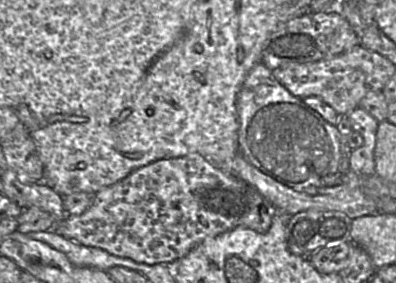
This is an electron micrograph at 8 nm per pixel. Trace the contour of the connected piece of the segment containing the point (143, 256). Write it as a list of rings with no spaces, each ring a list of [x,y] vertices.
[[[199,154],[161,159],[132,171],[122,180],[92,195],[89,208],[80,215],[69,215],[55,224],[58,234],[89,247],[148,265],[170,264],[186,256],[203,241],[236,227],[266,233],[273,217],[280,212],[259,191],[235,175],[215,167]]]

